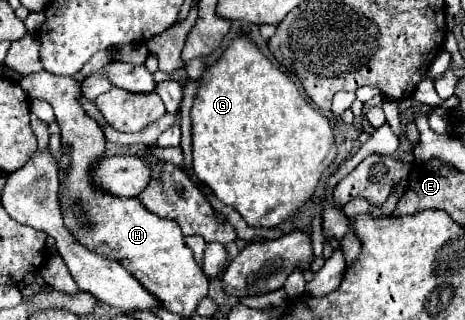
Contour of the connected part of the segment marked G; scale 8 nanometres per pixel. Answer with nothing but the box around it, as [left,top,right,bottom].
[190,37,336,227]

